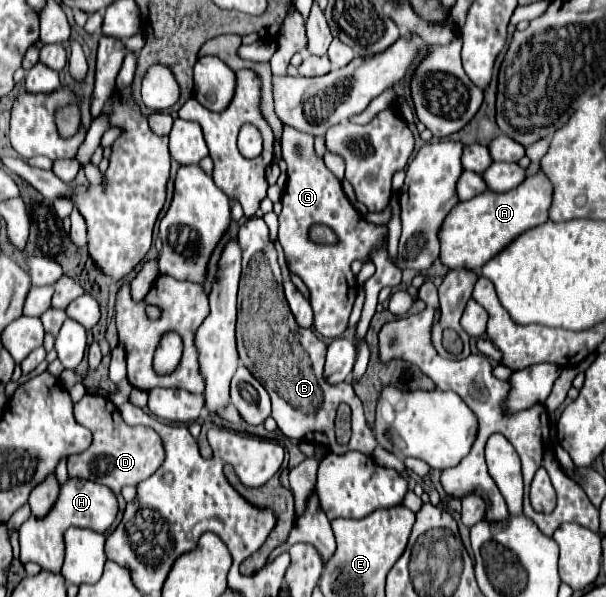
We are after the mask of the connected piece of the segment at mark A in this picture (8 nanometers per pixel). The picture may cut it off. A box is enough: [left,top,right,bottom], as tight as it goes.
[439,171,551,271]

